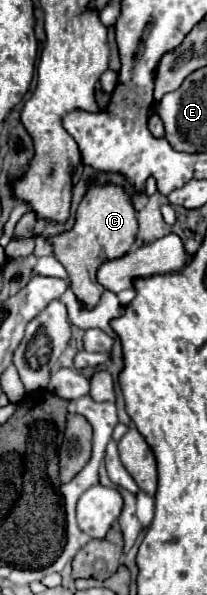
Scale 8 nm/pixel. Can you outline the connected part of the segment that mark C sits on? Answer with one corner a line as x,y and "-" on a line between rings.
88,180
88,190
82,202
78,204
74,226
62,234
48,238
48,242
54,248
54,256
62,262
62,266
68,272
74,294
90,308
98,304
104,292
104,288
96,280
98,266
106,260
124,256
134,246
136,232
138,232
138,222
136,222
132,196
118,184
112,184
112,182
98,184

